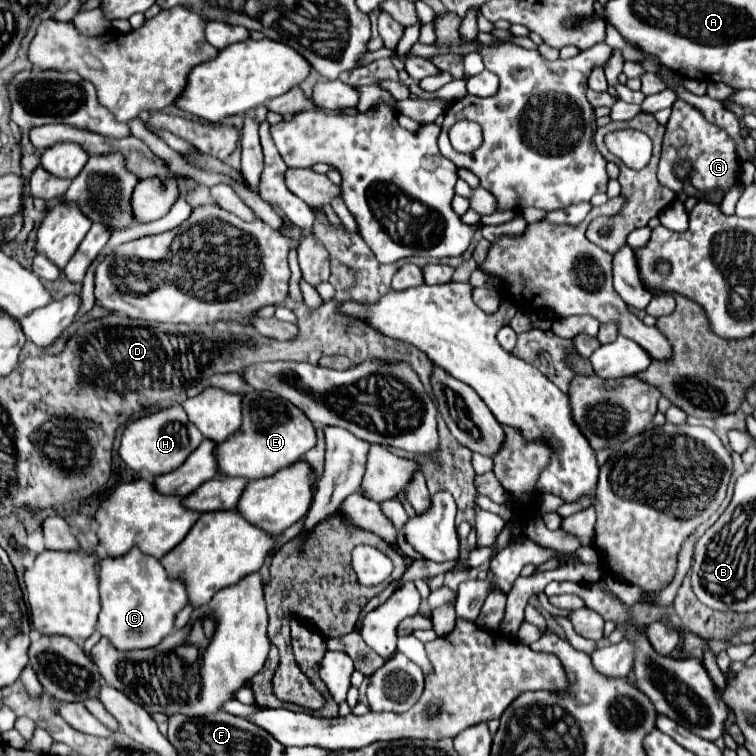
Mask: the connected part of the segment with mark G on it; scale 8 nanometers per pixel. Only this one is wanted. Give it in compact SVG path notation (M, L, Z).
M677 99L673 105L673 113L667 121L667 131L665 131L665 139L663 139L663 153L661 153L661 161L659 161L659 183L663 183L665 187L669 187L671 191L677 193L679 201L687 199L687 193L683 191L683 185L677 177L673 177L671 165L675 161L691 161L693 163L693 171L689 175L693 187L701 193L713 193L713 191L721 191L723 195L729 193L729 189L741 181L741 159L737 155L735 149L735 141L727 135L725 129L717 127L715 123L709 123L703 113L699 109L695 109L693 105Z

